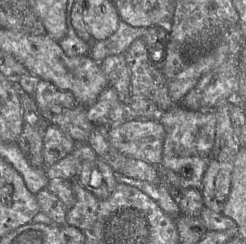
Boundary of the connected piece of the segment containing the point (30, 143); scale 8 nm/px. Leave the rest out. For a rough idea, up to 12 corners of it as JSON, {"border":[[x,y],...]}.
{"border":[[20,88],[23,129],[17,145],[33,167],[46,168],[49,122]]}

